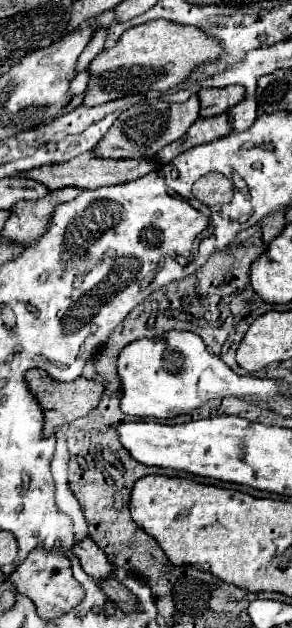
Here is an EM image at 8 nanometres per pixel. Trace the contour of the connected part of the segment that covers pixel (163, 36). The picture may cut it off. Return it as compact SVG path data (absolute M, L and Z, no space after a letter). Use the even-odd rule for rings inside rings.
M166 19L148 21L122 33L116 45L104 49L88 65L90 81L84 91L84 107L102 105L126 95L146 93L150 89L168 91L188 81L192 69L204 61L216 59L222 47L214 37L206 37L198 27L178 25Z

